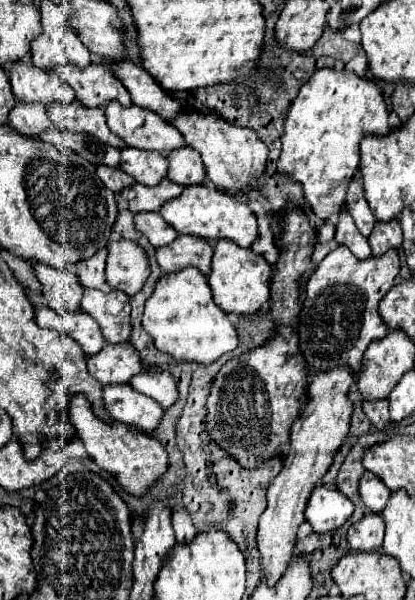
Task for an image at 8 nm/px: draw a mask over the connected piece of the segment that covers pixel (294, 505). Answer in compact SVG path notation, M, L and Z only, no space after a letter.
M337 366L325 374L317 374L309 382L309 402L301 410L301 416L291 426L291 444L287 458L279 476L271 482L267 490L267 508L259 520L257 544L261 552L261 574L269 576L269 584L275 584L281 578L281 572L289 566L289 560L295 556L295 534L299 524L305 520L303 512L309 500L309 494L317 482L327 474L333 456L343 444L349 432L351 420L351 398L349 388L353 386L353 376L347 368Z

